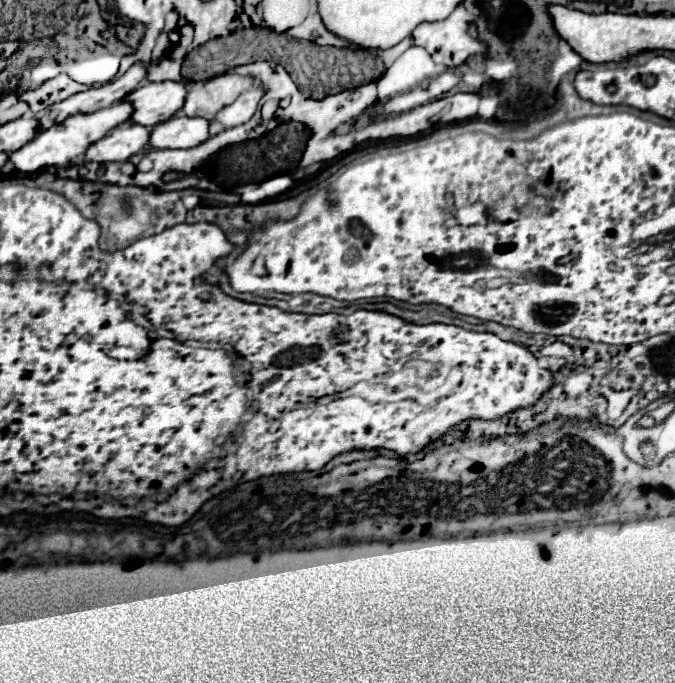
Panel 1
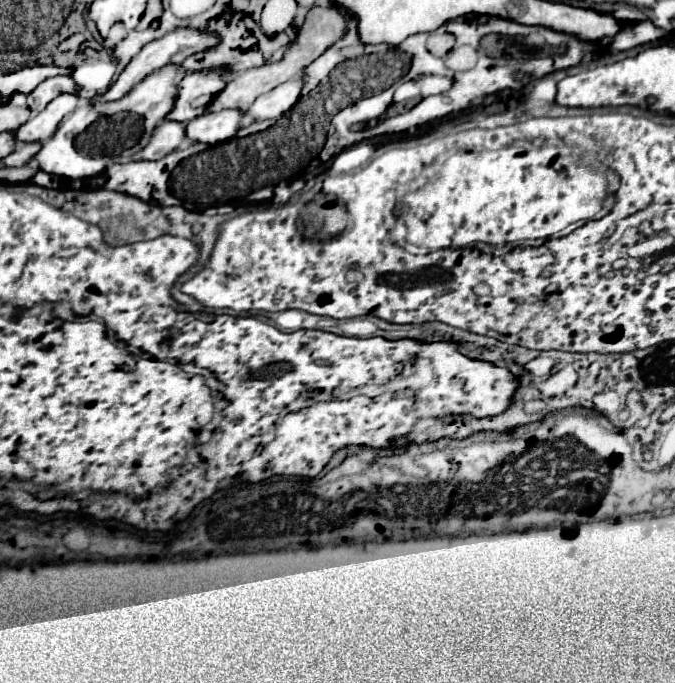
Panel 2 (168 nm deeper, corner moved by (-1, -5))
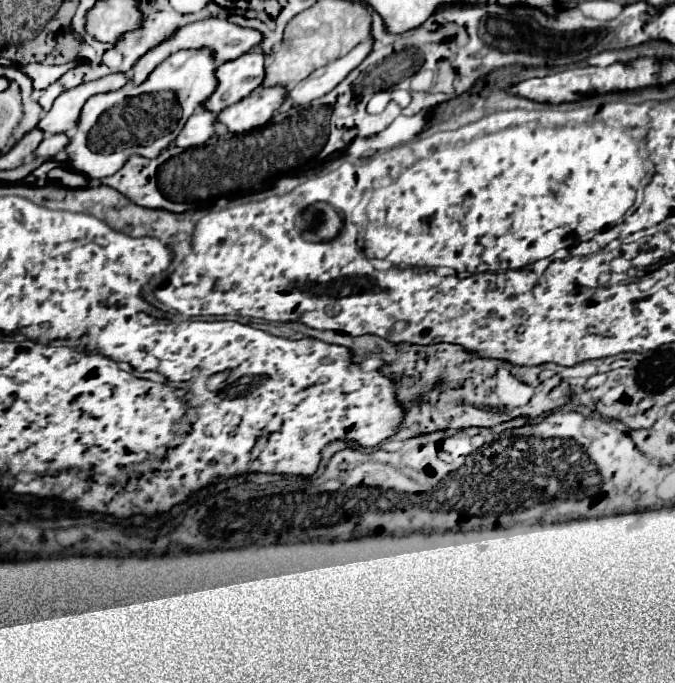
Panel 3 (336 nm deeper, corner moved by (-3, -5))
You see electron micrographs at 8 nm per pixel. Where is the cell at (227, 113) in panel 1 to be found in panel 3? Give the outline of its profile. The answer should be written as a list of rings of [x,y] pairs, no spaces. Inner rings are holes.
[[[371,39],[359,43],[355,49],[351,49],[345,57],[339,57],[331,63],[327,63],[325,67],[313,71],[307,79],[299,81],[295,87],[291,87],[287,91],[287,101],[291,107],[297,105],[307,105],[317,97],[323,97],[325,93],[329,93],[337,83],[341,83],[345,79],[345,75],[355,69],[365,55],[371,51]]]

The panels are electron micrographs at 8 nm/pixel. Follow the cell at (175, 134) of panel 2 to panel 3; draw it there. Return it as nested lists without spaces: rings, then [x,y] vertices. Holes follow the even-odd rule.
[[[199,109],[197,113],[193,113],[189,117],[189,121],[181,129],[181,133],[173,141],[173,145],[181,147],[181,149],[203,145],[213,135],[213,131],[215,131],[215,113],[211,113],[207,109]]]

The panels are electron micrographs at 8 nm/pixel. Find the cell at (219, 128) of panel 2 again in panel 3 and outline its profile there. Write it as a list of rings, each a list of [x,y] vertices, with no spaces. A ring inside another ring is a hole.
[[[267,87],[267,89],[253,91],[239,103],[225,107],[217,115],[217,123],[225,125],[229,133],[243,133],[243,131],[257,129],[273,117],[273,111],[281,103],[285,103],[285,93],[287,89],[283,87]]]

